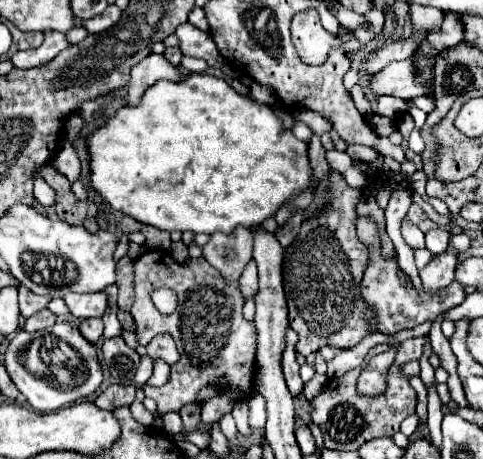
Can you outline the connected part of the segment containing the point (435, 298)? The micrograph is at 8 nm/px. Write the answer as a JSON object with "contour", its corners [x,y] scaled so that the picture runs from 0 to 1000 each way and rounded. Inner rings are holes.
{"contour":[[[764,471],[739,475],[739,514],[764,540],[764,571],[760,571],[752,610],[747,610],[747,649],[760,662],[760,671],[772,680],[772,688],[764,693],[764,706],[776,723],[789,723],[797,732],[818,732],[830,719],[851,719],[863,706],[901,697],[917,675],[942,671],[959,658],[959,641],[963,641],[959,623],[946,619],[942,610],[921,632],[880,632],[876,627],[863,636],[859,627],[834,623],[834,614],[826,606],[830,584],[822,580],[822,558],[797,562],[789,553],[789,510],[785,510],[785,497],[772,475],[764,475]]]}

